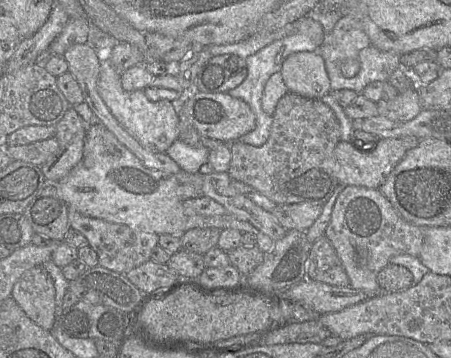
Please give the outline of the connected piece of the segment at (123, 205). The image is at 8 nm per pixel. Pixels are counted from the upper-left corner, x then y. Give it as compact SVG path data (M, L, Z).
M112 132L111 134L116 141L115 154L104 151L102 155L97 155L92 167L86 167L82 158L77 166L56 183L58 193L68 208L87 217L125 224L157 235L182 235L193 228L235 229L254 234L257 247L263 253L272 249L274 241L269 236L249 222L238 220L228 213L218 216L186 215L183 201L178 196L179 182L175 175L146 167Z

